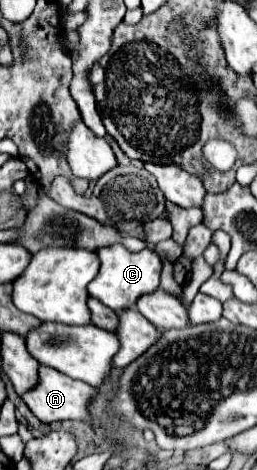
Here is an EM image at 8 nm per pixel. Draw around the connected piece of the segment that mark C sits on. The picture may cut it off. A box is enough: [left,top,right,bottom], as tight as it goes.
[89,244,161,312]

